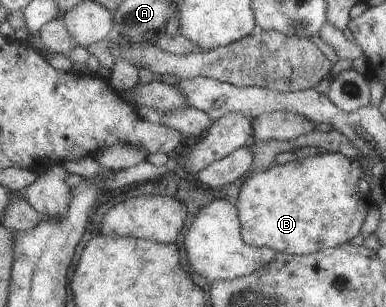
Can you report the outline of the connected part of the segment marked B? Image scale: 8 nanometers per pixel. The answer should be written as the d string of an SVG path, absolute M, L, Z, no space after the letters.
M324 152L316 156L296 158L283 165L252 175L238 192L235 200L239 208L243 239L257 247L268 247L279 253L309 255L339 247L356 238L366 222L370 201L370 180L363 162L342 153Z

